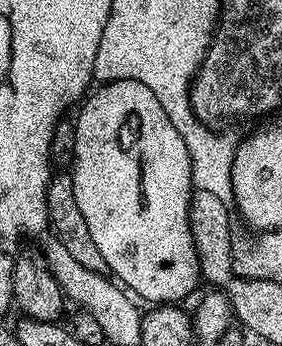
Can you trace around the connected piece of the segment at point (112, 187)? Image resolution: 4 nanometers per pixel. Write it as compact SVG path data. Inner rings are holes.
M121 77L119 81L99 84L97 88L81 102L82 110L74 121L76 151L72 176L76 203L88 223L96 248L108 262L110 273L135 298L150 301L146 303L185 302L185 297L200 284L196 247L189 230L192 182L188 147L180 131L172 127L168 111L160 107L156 95L152 95L144 83Z

